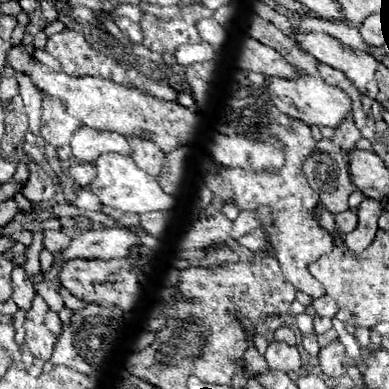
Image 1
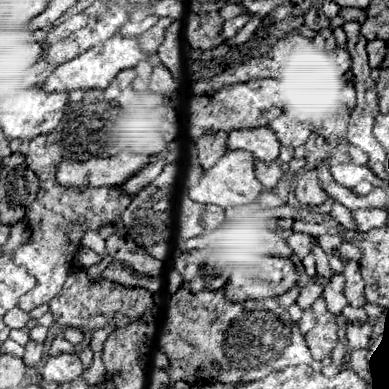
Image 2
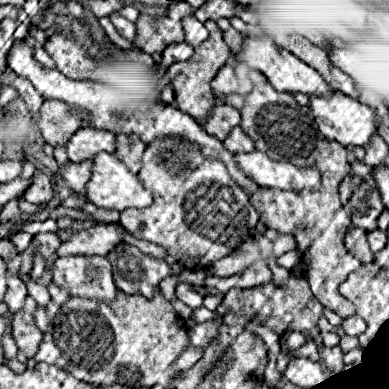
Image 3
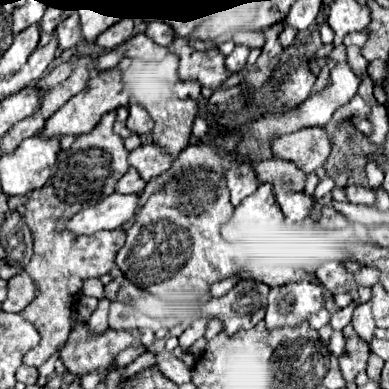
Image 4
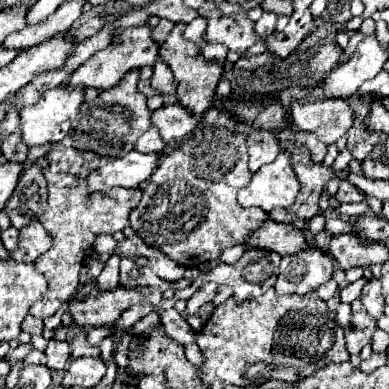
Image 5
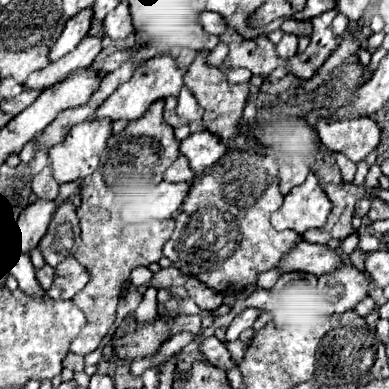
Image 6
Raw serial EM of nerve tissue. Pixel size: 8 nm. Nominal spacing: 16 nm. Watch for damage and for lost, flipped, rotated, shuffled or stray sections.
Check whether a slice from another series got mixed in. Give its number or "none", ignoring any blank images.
none

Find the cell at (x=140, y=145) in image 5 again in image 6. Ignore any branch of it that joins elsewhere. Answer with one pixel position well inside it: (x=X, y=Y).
(x=179, y=171)

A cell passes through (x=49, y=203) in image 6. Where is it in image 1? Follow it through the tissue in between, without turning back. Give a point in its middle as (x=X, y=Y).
(x=370, y=175)

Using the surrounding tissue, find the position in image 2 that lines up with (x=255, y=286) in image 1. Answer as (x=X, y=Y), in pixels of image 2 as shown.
(x=89, y=301)

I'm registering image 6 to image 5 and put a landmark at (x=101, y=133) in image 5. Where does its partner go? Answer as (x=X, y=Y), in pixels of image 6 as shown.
(x=130, y=166)

